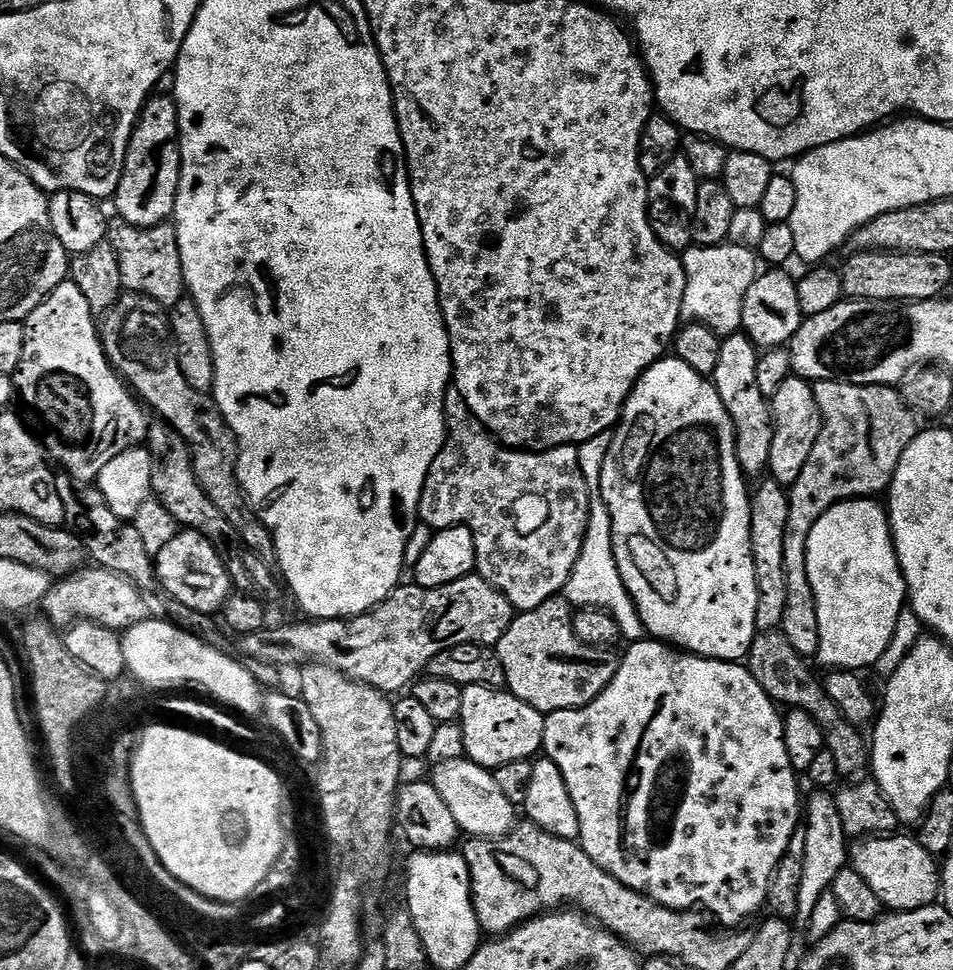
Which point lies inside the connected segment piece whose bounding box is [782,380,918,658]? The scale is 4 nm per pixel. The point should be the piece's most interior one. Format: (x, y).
(865, 428)

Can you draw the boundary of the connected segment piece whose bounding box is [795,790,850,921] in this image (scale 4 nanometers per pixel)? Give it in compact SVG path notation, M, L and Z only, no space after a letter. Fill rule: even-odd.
M820 790L817 796L807 797L806 819L802 824L802 836L804 832L804 852L802 851L802 886L798 890L798 910L795 919L808 920L816 912L820 904L820 895L831 889L832 883L838 878L840 871L846 867L850 860L850 852L844 843L846 837L842 818L838 818L836 801L827 791Z

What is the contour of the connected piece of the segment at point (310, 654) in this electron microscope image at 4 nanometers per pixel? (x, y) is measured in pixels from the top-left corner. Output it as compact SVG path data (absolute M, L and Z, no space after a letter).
M478 574L437 588L420 588L415 582L408 582L408 584L404 582L395 588L377 608L371 608L369 612L363 612L361 616L351 616L348 620L309 619L304 622L308 624L284 624L281 628L270 629L269 627L267 630L261 630L249 636L240 636L238 642L240 642L241 653L239 652L239 655L248 660L277 666L325 664L352 680L377 688L379 692L393 694L392 692L401 691L400 693L403 693L427 669L430 658L434 658L434 654L442 654L442 650L450 650L454 646L463 644L494 646L502 638L506 629L512 625L513 619L514 609L511 602Z

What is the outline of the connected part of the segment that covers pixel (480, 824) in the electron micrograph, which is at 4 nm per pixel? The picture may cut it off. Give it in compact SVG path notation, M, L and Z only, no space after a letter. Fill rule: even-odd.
M465 758L454 764L446 764L435 769L430 782L442 794L442 802L450 806L450 814L454 814L454 822L458 822L461 833L472 838L499 838L512 831L518 823L517 805L512 804L494 782L489 769L472 763Z

